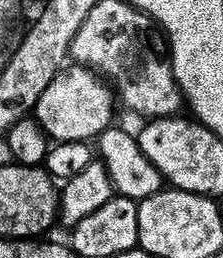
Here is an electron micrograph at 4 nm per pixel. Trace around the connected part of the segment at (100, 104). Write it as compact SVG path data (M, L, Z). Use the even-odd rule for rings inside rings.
M67 65L49 81L45 93L33 112L39 128L51 141L94 140L105 128L112 126L111 114L117 108L112 88L89 67Z

